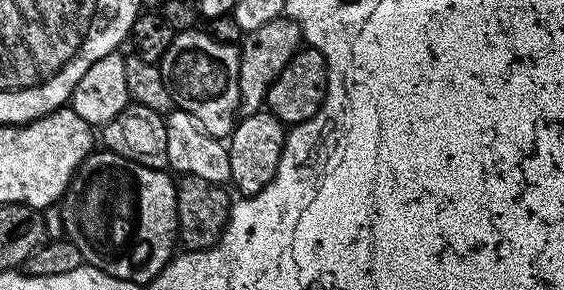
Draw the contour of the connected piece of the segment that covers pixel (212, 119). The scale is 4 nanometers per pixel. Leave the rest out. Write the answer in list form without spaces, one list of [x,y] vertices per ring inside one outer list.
[[[198,28],[179,31],[161,60],[160,69],[165,75],[173,105],[189,114],[201,130],[219,140],[225,139],[234,131],[236,118],[233,118],[233,114],[239,113],[241,102],[240,52],[235,45],[220,43]]]

